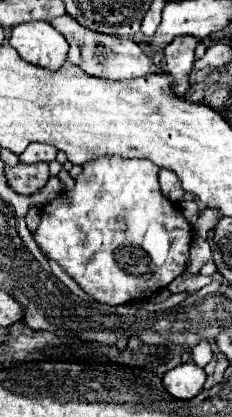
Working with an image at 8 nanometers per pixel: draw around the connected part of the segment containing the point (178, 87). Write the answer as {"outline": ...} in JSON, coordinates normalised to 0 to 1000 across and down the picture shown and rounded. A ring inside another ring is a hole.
{"outline":[[[763,86],[737,106],[720,106],[720,115],[703,120],[711,134],[711,173],[737,182],[737,225],[789,235],[815,211],[815,182],[832,173],[832,149],[841,149],[841,106],[858,101],[858,91],[832,86]]]}

